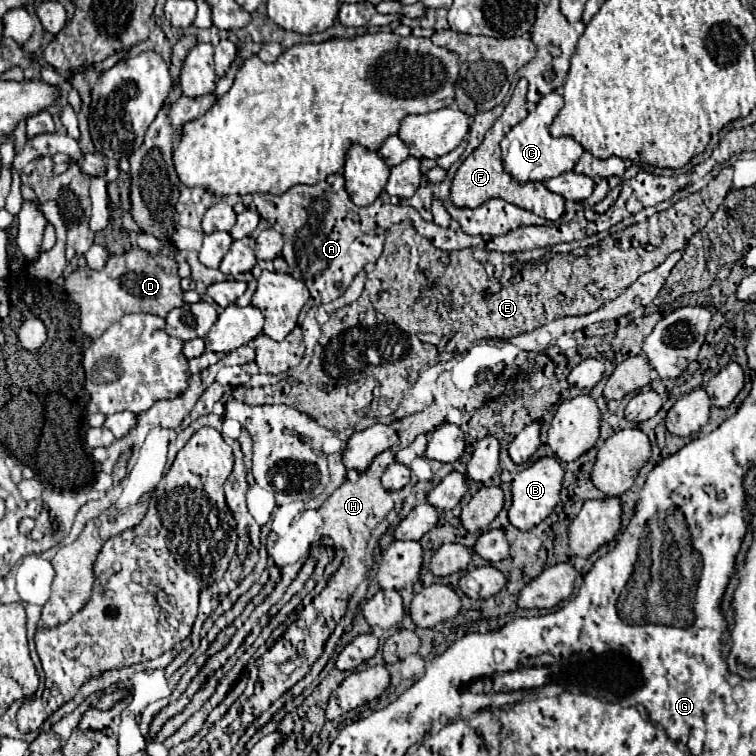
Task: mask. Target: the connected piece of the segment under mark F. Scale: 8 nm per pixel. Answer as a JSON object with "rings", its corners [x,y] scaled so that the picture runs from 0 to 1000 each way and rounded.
{"rings":[[[689,103],[679,119],[679,127],[673,132],[673,138],[668,140],[668,148],[663,151],[663,156],[649,167],[649,172],[642,177],[642,185],[634,190],[634,196],[626,198],[626,204],[607,220],[602,235],[599,235],[599,246],[597,246],[597,267],[607,275],[631,275],[639,267],[649,265],[649,262],[665,262],[673,270],[681,270],[687,275],[702,278],[705,283],[724,288],[724,291],[737,291],[742,288],[745,278],[747,278],[747,265],[739,257],[731,257],[721,249],[718,241],[705,241],[705,243],[687,243],[684,238],[679,238],[668,225],[665,225],[665,214],[663,214],[663,196],[660,188],[665,185],[665,180],[681,167],[687,164],[694,153],[697,153],[697,106]]]}

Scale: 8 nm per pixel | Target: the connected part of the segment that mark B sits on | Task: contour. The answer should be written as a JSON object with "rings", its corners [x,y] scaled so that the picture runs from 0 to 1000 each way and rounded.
{"rings":[[[713,606],[708,614],[694,619],[692,624],[687,624],[676,640],[679,667],[673,672],[673,690],[687,701],[702,701],[713,690],[718,690],[739,664],[745,627],[747,624],[737,606]]]}

